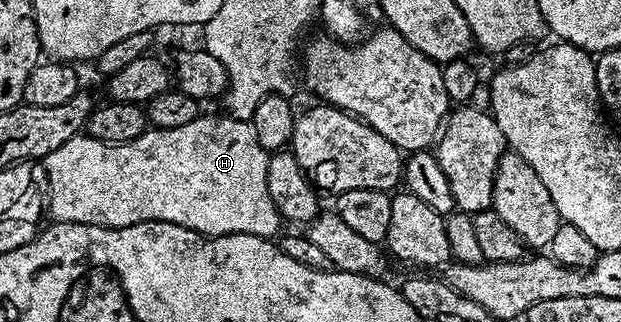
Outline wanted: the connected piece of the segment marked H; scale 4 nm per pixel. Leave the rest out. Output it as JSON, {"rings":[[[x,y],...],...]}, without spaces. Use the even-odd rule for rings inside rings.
{"rings":[[[200,116],[189,124],[181,124],[181,128],[169,128],[168,130],[151,128],[132,142],[120,142],[118,144],[102,142],[90,136],[80,136],[61,144],[61,148],[57,148],[57,152],[53,152],[45,160],[47,179],[51,185],[49,214],[50,217],[53,216],[52,219],[61,222],[80,222],[90,226],[132,226],[138,222],[172,222],[178,226],[196,230],[198,234],[210,234],[213,238],[222,234],[255,234],[258,238],[271,240],[280,233],[281,219],[279,210],[275,207],[275,201],[271,198],[269,184],[267,183],[268,157],[268,151],[258,142],[258,136],[255,135],[252,123],[242,118],[230,116],[224,116],[224,118]]]}

